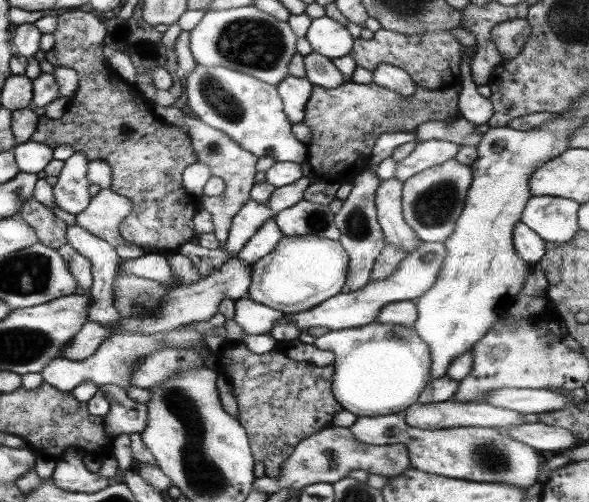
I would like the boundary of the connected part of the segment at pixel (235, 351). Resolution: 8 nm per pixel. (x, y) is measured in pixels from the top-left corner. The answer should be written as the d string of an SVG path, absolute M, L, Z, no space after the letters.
M244 343L237 345L231 344L225 346L225 348L223 348L216 356L216 372L219 375L223 375L228 381L230 381L231 392L236 400L237 408L239 409L237 418L248 434L254 460L263 462L265 465L265 475L270 476L271 478L278 477L281 465L286 463L286 460L288 460L289 456L295 449L295 446L299 442L302 442L302 440L308 438L308 436L312 436L312 434L318 432L318 430L322 430L322 428L331 425L331 422L334 420L334 414L343 410L343 407L336 401L336 398L332 393L332 383L335 372L333 366L329 365L326 367L318 367L311 364L311 362L295 362L292 358L288 358L288 356L286 356L285 350L282 348L284 344L286 343L277 343L277 346L271 352L266 352L266 354L254 354L254 352L251 352Z

